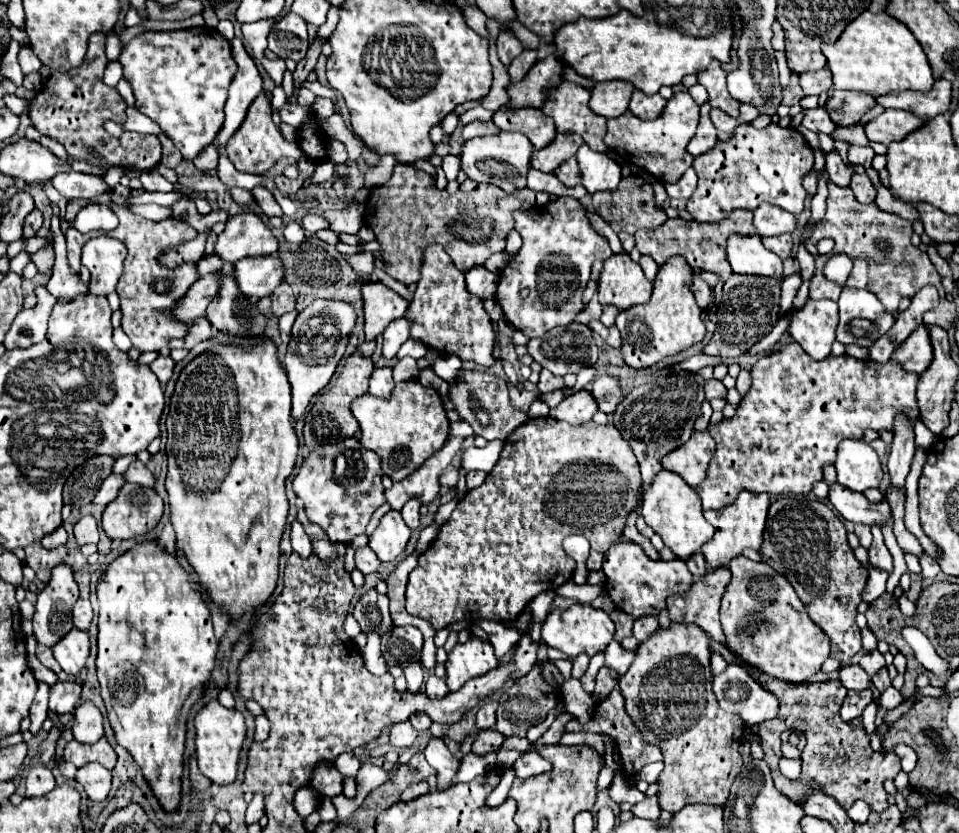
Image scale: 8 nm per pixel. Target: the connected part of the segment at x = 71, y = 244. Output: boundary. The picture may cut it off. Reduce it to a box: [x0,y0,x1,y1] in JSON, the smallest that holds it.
[65,228,95,272]

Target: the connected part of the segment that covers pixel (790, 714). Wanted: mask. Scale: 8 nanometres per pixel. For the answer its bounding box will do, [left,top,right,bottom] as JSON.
[751,672,901,812]

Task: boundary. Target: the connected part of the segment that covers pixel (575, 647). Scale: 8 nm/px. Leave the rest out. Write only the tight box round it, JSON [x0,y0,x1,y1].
[541,604,615,658]

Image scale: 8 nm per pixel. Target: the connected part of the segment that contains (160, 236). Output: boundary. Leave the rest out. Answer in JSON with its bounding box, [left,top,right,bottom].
[95,193,197,352]

